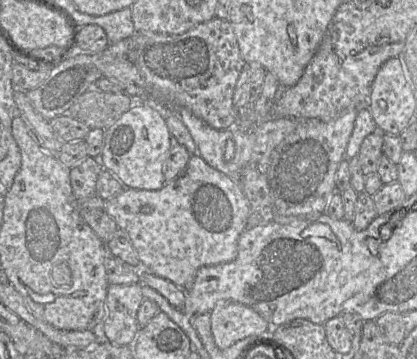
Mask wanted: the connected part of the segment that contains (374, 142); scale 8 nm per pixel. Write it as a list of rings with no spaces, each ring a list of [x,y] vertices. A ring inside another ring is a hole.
[[[376,132],[365,137],[357,155],[348,161],[350,184],[356,192],[364,192],[367,176],[376,172],[378,159],[385,156],[381,154],[385,134]]]

